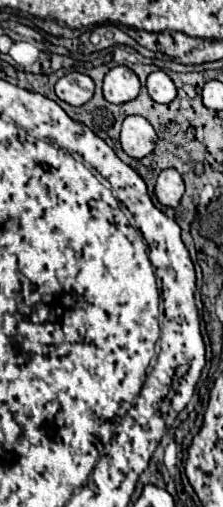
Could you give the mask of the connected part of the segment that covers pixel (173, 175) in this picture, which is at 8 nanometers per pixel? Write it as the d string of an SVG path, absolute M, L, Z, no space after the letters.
M164 169L158 175L156 189L154 189L158 201L168 207L176 207L180 203L180 197L184 193L184 181L176 169Z

